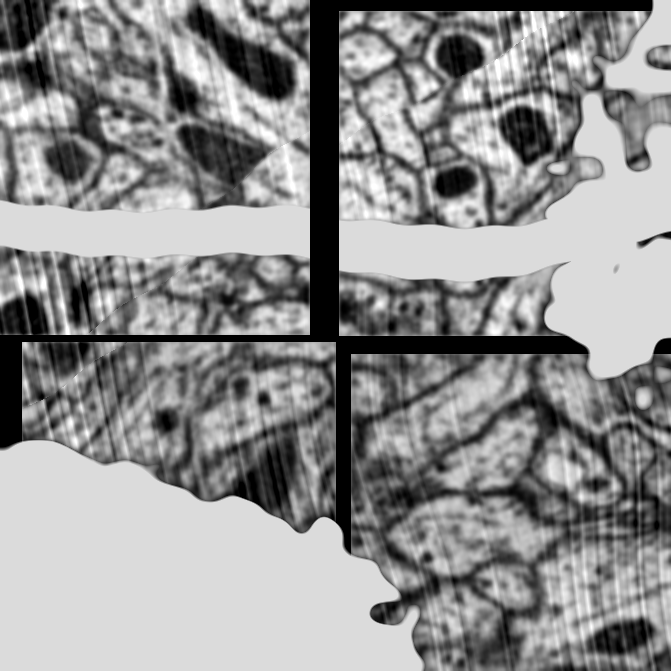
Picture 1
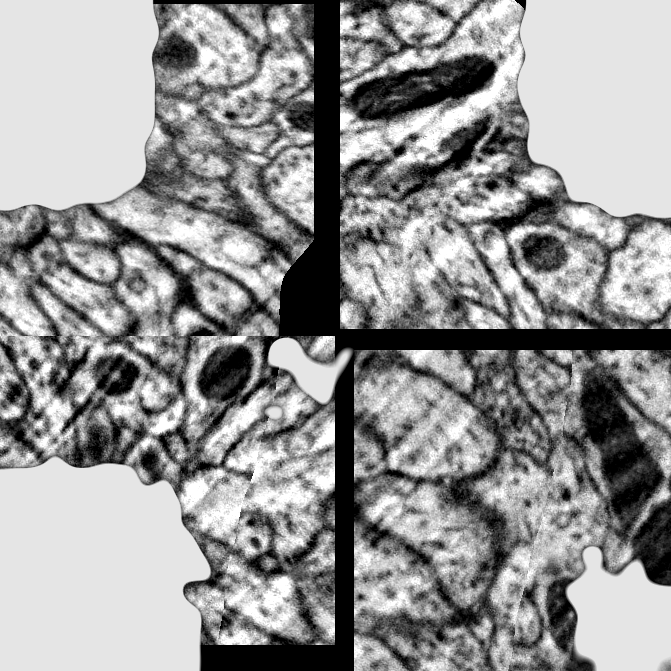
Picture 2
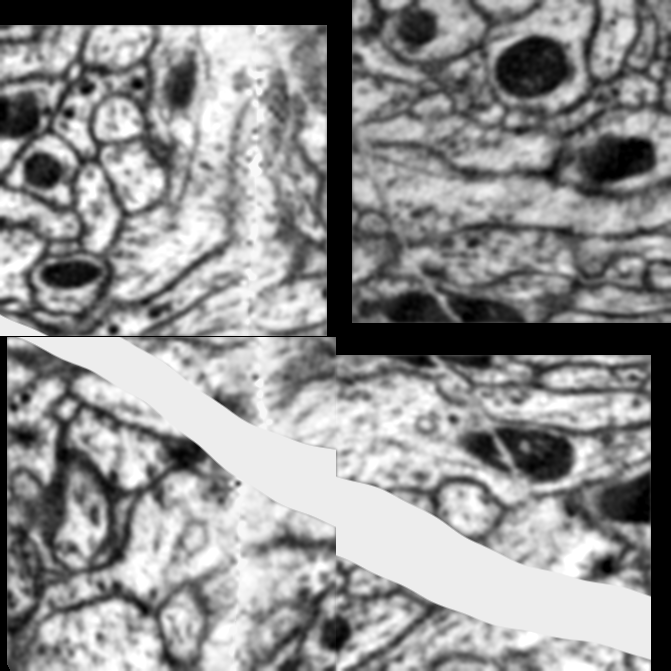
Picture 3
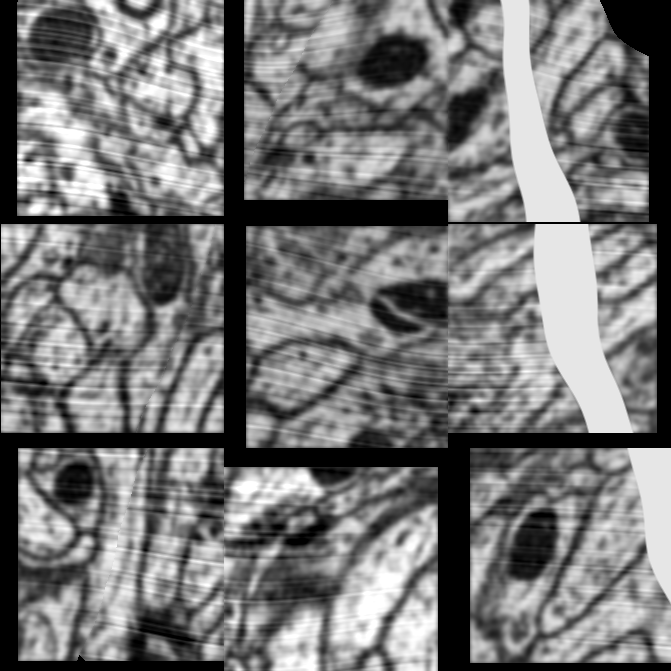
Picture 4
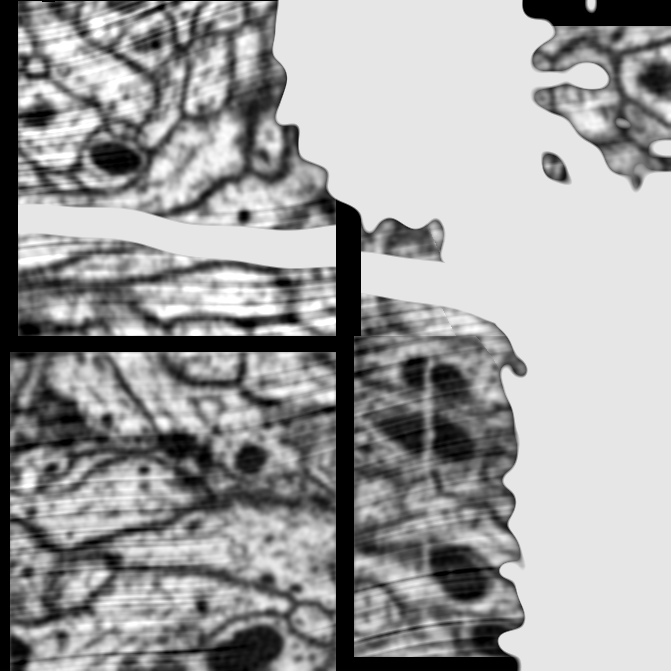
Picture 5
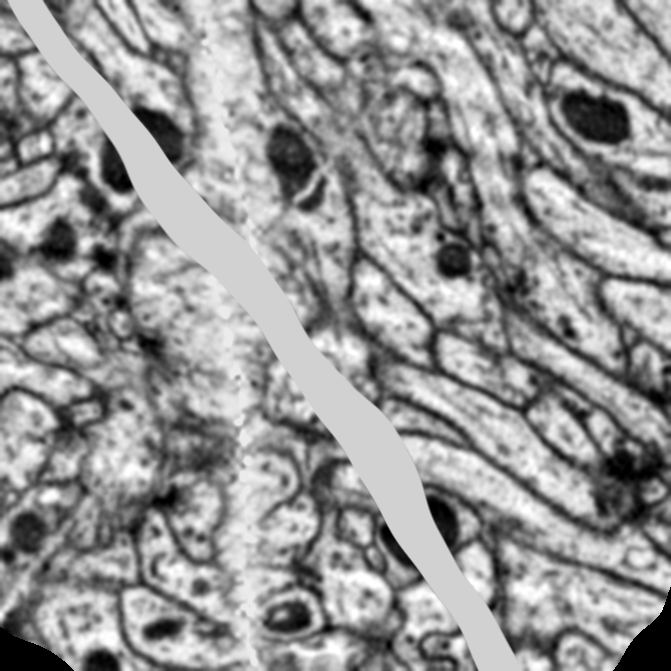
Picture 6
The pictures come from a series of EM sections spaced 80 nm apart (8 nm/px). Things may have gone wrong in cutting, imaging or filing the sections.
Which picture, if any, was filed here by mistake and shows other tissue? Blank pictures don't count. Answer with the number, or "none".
none

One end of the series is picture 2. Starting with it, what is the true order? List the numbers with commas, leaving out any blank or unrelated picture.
2, 1, 3, 5, 4, 6

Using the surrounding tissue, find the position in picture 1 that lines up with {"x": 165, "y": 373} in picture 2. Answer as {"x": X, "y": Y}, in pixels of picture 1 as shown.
{"x": 477, "y": 104}

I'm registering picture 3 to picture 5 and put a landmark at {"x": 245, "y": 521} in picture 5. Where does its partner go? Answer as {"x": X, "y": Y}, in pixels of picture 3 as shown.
{"x": 306, "y": 424}

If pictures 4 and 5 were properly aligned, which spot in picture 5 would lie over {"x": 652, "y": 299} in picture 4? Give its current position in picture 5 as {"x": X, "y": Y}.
{"x": 502, "y": 548}

